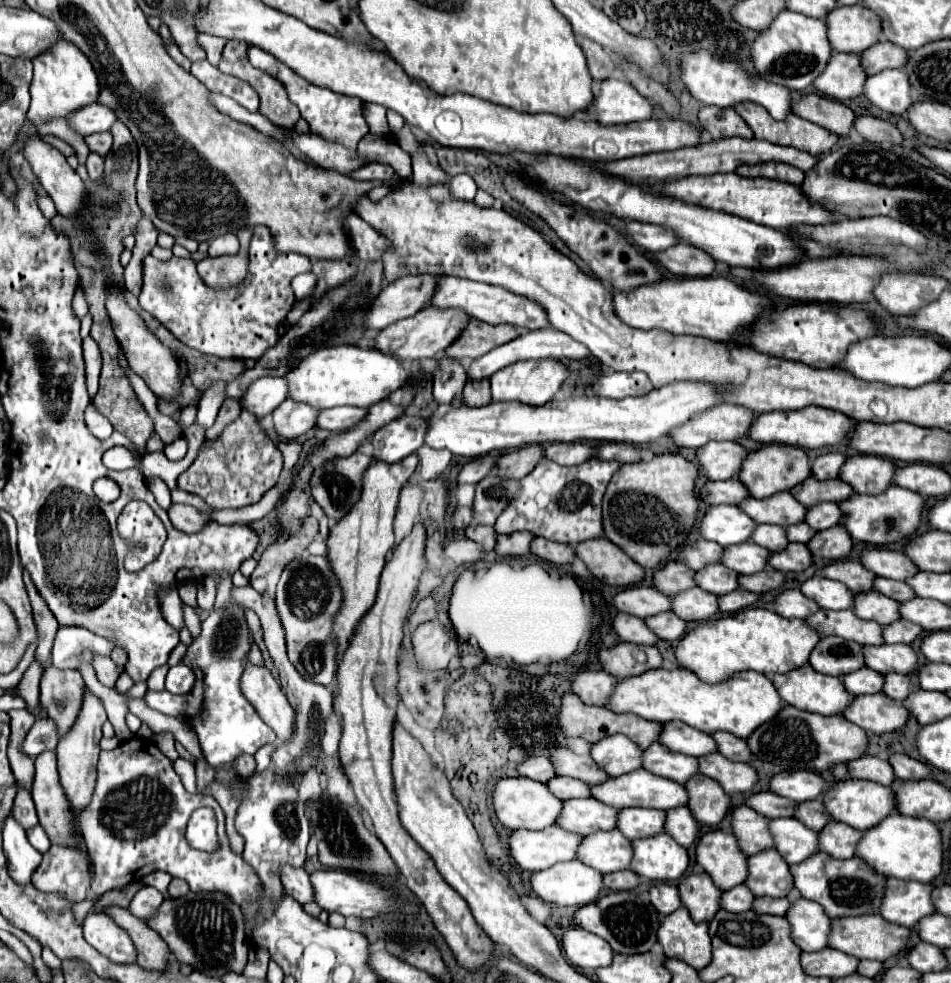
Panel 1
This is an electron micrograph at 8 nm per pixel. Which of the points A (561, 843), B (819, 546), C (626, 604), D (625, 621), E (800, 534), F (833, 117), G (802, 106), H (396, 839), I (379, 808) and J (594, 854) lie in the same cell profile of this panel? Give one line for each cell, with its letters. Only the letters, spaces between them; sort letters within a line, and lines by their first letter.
A
B
C
D
E
F G
H I
J

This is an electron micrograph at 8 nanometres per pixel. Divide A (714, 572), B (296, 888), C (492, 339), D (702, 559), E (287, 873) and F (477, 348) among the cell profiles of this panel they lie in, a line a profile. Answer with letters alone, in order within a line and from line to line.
A
B E
C F
D

